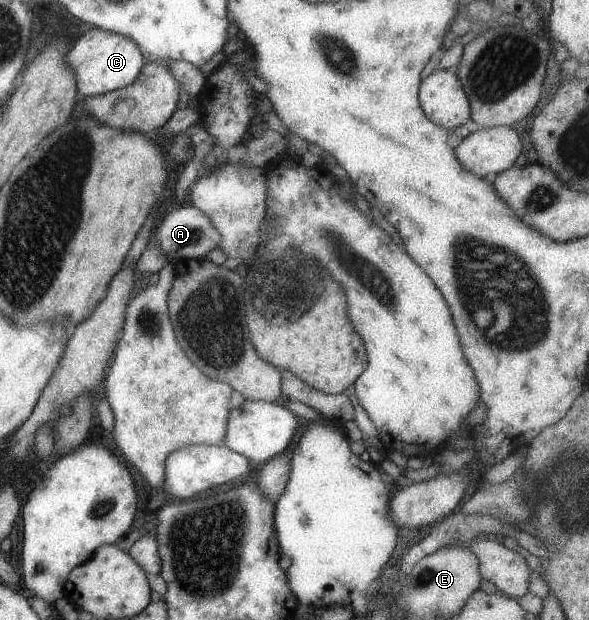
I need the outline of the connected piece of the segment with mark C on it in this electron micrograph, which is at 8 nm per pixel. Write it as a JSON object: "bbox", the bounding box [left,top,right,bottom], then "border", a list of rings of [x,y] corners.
{"bbox":[66,26,145,102],"border":[[[94,26],[71,47],[66,54],[66,62],[72,66],[76,76],[78,102],[130,85],[145,64],[140,48],[136,42],[132,42],[132,38],[124,38],[120,34],[113,34]]]}

